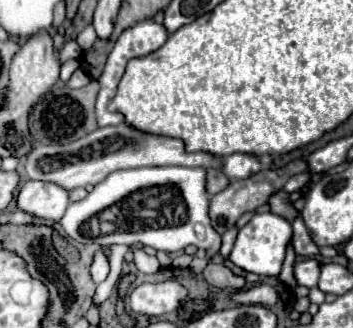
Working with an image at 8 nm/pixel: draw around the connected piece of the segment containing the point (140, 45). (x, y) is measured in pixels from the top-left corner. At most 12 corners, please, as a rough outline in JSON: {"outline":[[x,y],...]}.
{"outline":[[141,21],[119,35],[103,75],[95,107],[99,127],[119,125],[109,111],[125,67],[167,41],[165,27]]}

